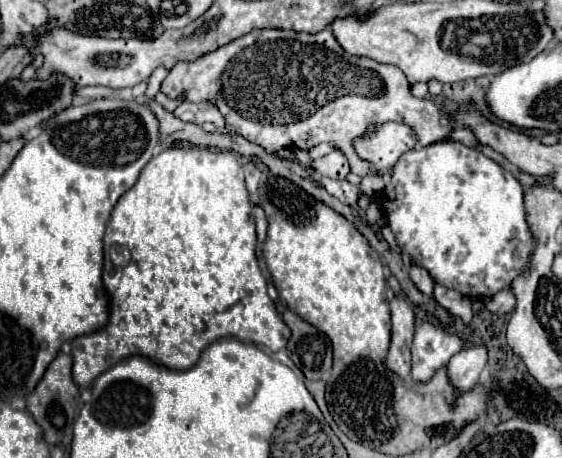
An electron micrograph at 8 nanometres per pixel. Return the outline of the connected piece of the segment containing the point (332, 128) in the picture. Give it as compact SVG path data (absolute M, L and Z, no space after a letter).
M252 30L242 38L236 38L230 44L220 46L218 50L208 52L192 62L178 62L162 82L162 92L168 98L186 94L186 100L190 102L214 102L234 134L242 134L246 140L262 146L268 154L276 154L282 148L310 150L320 142L330 142L346 154L352 172L358 176L366 176L370 166L366 166L366 162L354 154L350 142L358 134L364 134L366 126L372 122L382 124L392 120L408 124L416 132L422 146L444 142L454 130L454 126L440 124L442 114L432 100L420 100L410 94L410 84L402 70L374 62L366 56L350 56L344 52L330 30L324 30L322 34L294 34L292 30Z

